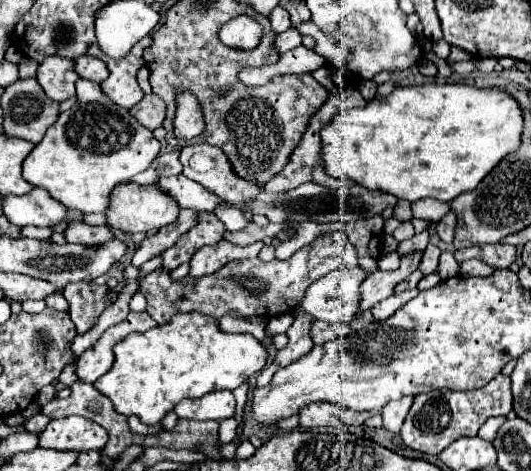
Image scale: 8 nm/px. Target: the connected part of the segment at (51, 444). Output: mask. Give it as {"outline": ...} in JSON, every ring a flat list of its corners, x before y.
{"outline":[[61,418,51,420,47,428,39,434,39,448,51,450,101,450,107,442,107,432,103,426,95,422,87,422,87,418]]}

